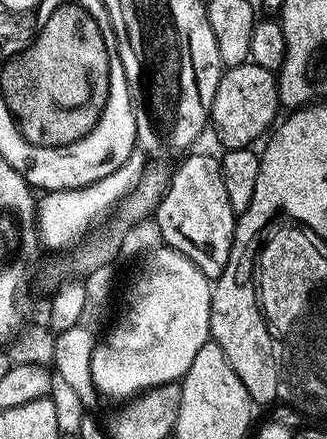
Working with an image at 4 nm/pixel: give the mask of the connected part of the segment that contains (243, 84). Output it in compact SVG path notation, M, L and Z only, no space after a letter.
M249 60L241 66L229 66L221 73L212 101L210 126L216 129L224 150L242 150L256 144L252 142L263 139L273 129L276 113L281 110L277 75Z

